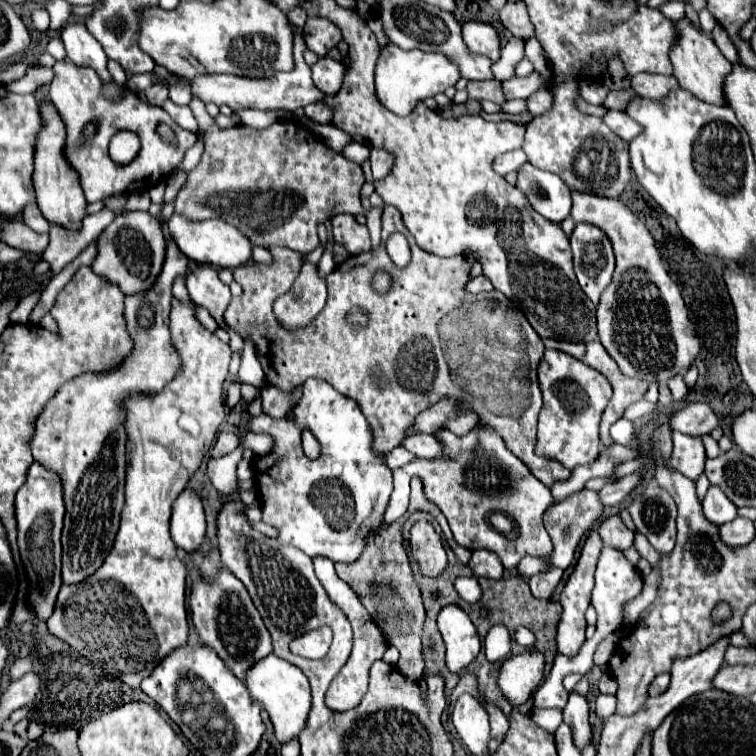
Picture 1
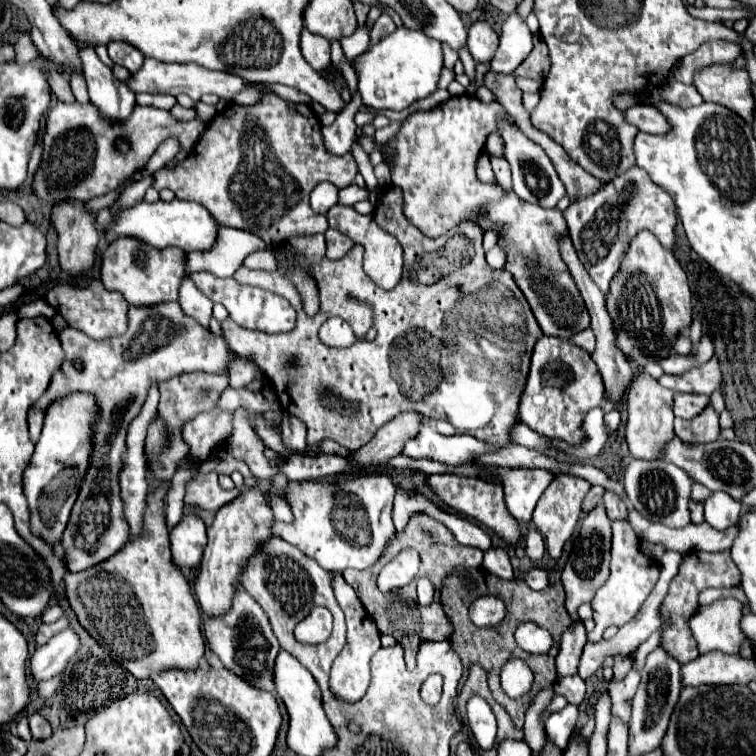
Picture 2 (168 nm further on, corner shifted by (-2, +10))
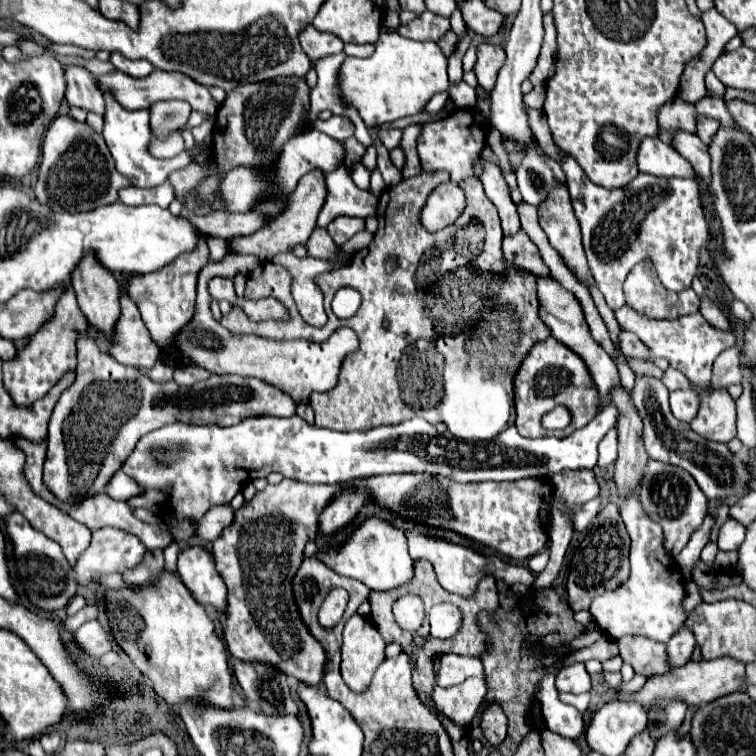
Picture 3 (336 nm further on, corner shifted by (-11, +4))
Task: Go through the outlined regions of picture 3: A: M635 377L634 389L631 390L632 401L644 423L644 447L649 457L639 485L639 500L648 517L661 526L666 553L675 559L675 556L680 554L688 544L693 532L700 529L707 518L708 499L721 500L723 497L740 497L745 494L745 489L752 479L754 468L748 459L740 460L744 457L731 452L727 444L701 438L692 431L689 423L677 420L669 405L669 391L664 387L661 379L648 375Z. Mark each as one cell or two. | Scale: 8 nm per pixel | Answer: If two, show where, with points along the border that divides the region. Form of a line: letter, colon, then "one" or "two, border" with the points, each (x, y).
A: two, border (649, 459), (656, 459), (680, 467), (691, 476), (701, 491), (709, 498)

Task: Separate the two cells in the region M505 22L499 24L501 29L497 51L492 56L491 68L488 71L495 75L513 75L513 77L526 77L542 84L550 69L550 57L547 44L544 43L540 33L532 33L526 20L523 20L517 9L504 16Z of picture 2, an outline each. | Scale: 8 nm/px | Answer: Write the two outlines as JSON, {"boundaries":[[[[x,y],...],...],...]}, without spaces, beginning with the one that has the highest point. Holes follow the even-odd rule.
{"boundaries":[[[[517,9],[503,19],[505,22],[498,26],[501,34],[497,51],[492,56],[488,71],[495,75],[513,75],[517,66],[532,52],[533,36]]],[[[532,33],[532,36],[533,50],[514,70],[513,77],[526,77],[542,84],[549,72],[551,61],[547,44],[544,43],[540,33]]]]}

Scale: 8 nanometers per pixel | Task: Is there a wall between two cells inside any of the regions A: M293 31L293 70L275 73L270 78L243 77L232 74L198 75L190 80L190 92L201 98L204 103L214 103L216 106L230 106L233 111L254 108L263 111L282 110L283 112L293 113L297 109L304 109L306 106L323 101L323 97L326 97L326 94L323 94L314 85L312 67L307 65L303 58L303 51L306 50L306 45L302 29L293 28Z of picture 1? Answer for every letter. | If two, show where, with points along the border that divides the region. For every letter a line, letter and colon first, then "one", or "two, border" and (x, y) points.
A: one

